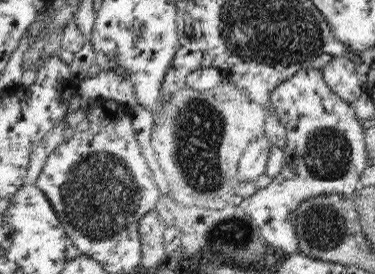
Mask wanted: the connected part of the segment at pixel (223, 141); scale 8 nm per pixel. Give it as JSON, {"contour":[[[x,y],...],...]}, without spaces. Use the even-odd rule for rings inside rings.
{"contour":[[[223,80],[222,83],[205,91],[191,89],[191,95],[185,95],[183,105],[179,103],[179,93],[174,95],[173,101],[170,96],[165,99],[164,104],[158,104],[152,110],[151,145],[159,157],[159,165],[165,174],[167,187],[179,205],[197,205],[210,210],[221,209],[236,192],[243,189],[238,177],[238,163],[249,144],[263,141],[265,111],[259,111],[260,105],[252,103],[233,81]]]}

